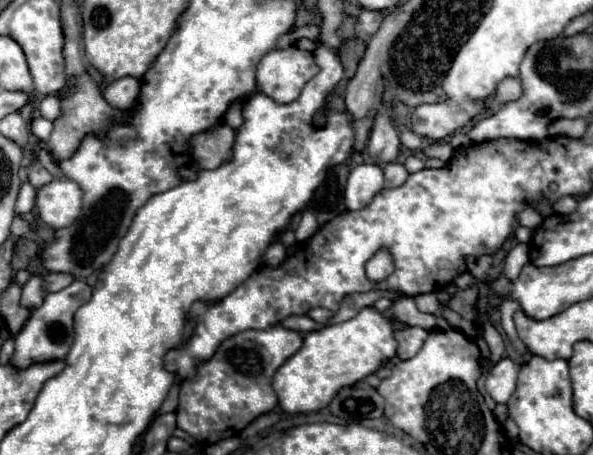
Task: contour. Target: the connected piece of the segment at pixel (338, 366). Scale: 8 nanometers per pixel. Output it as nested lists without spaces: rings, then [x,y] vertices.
[[[374,306],[362,308],[354,318],[338,324],[328,324],[306,334],[302,348],[290,356],[274,374],[272,388],[284,412],[316,412],[350,384],[374,374],[384,360],[396,354],[392,320],[382,316]]]

